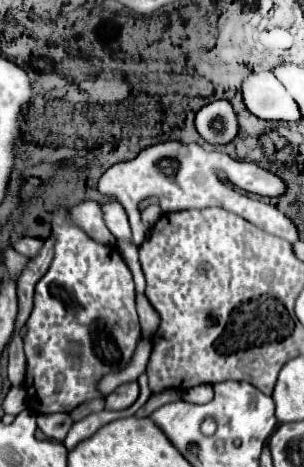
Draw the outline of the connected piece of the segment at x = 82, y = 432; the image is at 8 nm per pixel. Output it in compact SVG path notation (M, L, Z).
M131 406L127 410L121 410L121 412L103 410L103 412L97 412L97 414L89 414L87 418L75 422L75 426L71 428L71 432L67 434L67 440L63 440L63 444L65 444L67 450L73 450L81 440L89 438L93 432L97 432L107 422L113 422L117 418L127 418L127 416L133 416L133 414L135 414L135 410L131 410Z

